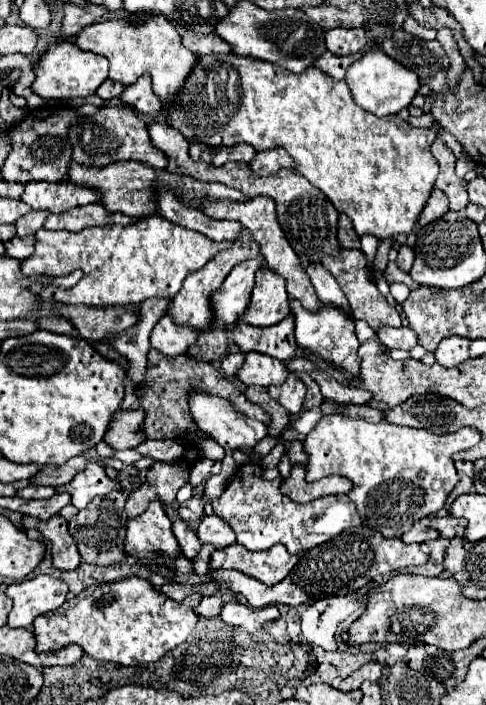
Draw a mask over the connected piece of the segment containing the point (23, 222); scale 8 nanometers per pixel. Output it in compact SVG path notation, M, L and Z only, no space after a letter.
M30 211L24 217L20 217L16 221L16 233L18 233L18 237L26 237L26 235L32 235L38 229L42 229L42 225L44 225L48 215L50 215L48 211Z

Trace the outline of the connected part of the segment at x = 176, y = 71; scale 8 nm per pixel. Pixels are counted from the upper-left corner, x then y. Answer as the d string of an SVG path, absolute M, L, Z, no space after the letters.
M148 17L140 25L132 25L126 21L100 21L92 27L86 27L78 33L76 39L80 49L104 55L110 61L110 79L120 81L122 85L132 85L144 73L152 77L152 85L156 95L168 107L178 93L182 93L188 77L198 65L200 55L192 53L182 45L182 37L172 27L166 17Z

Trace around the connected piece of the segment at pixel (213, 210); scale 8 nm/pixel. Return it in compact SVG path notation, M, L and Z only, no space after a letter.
M256 197L256 199L248 199L246 203L234 203L234 201L204 201L202 205L202 211L208 213L210 217L216 217L216 219L234 219L234 221L240 221L250 233L252 237L260 243L260 253L264 255L266 259L266 267L270 271L274 271L276 275L284 277L286 279L286 291L288 291L288 297L290 299L298 299L302 303L304 309L316 313L320 309L320 301L318 301L318 295L304 271L304 267L300 265L300 259L296 257L294 249L290 247L290 243L286 241L278 221L276 221L276 211L274 211L274 201L268 199L268 197Z

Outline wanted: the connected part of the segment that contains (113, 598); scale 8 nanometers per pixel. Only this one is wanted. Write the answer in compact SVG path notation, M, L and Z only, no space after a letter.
M126 577L122 581L90 585L80 595L70 597L58 609L38 615L34 619L36 651L38 653L56 651L60 647L78 643L84 649L84 653L88 653L98 661L112 661L118 665L140 665L140 663L158 661L162 655L166 655L168 651L184 643L186 637L192 633L192 629L198 623L198 615L194 613L194 607L200 603L200 599L202 599L200 593L192 593L184 601L174 601L166 597L162 591L158 591L156 587L152 587L148 579L140 579L140 577Z

